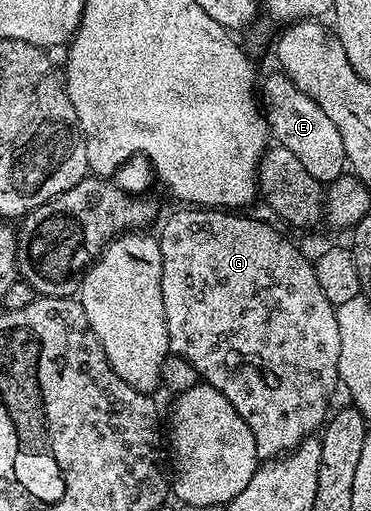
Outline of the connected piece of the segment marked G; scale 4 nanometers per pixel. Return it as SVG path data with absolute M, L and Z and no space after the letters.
M189 205L181 210L185 211L175 212L159 234L169 350L191 361L198 376L235 405L235 413L247 421L255 437L258 460L278 458L310 438L330 414L329 402L337 387L339 391L337 308L323 294L311 259L271 224L225 209Z

